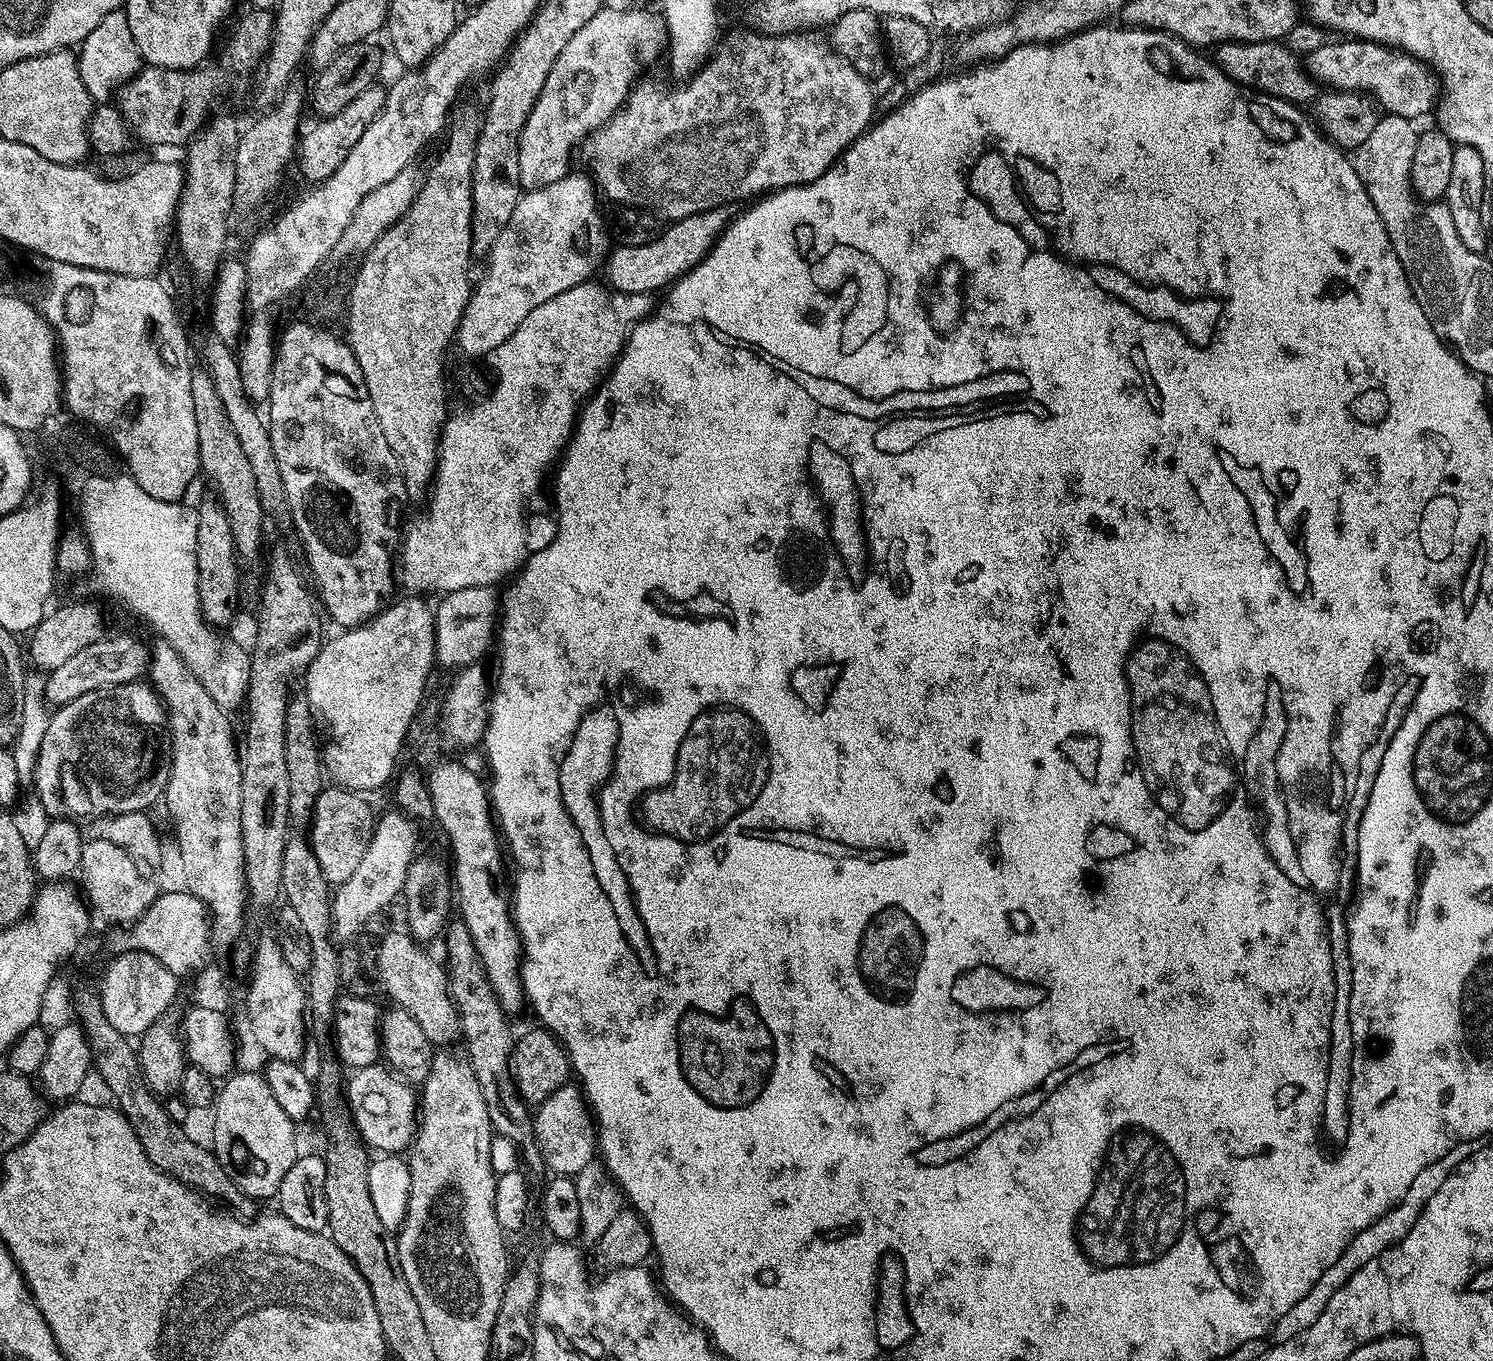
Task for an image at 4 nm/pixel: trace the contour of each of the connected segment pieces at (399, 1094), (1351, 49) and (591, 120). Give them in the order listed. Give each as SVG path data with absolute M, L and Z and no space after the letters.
M377 1062L355 1069L347 1077L346 1094L347 1090L350 1119L369 1149L377 1148L380 1154L400 1154L411 1148L418 1123L418 1096L413 1085Z
M1336 38L1327 44L1318 46L1318 50L1307 53L1302 63L1318 82L1329 89L1342 92L1366 92L1387 115L1401 116L1413 122L1419 121L1419 116L1424 116L1427 112L1429 115L1435 109L1436 101L1442 91L1435 71L1423 60L1417 56L1411 56L1409 52L1402 52L1386 44L1376 44L1372 40Z
M608 6L600 7L598 14L594 14L594 18L590 18L590 22L586 22L586 26L582 26L582 30L578 30L574 38L570 38L570 42L566 42L550 74L546 74L546 82L534 106L528 111L528 117L522 126L520 141L518 141L518 178L521 189L529 190L548 186L570 172L568 159L571 156L573 159L574 149L585 136L595 128L600 128L624 105L641 75L639 74L640 64L654 59L661 48L663 51L665 44L665 22L661 15L656 13L655 16L644 8L632 8L629 12L615 12Z

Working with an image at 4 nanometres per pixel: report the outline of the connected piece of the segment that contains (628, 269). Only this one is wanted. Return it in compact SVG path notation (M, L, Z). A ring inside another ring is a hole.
M731 207L711 208L690 218L673 220L667 225L661 236L653 235L644 244L621 243L621 248L614 247L607 253L602 264L603 279L608 287L616 292L655 293L655 288L663 289L675 278L679 278L699 264L716 242L717 236L728 227L733 219Z

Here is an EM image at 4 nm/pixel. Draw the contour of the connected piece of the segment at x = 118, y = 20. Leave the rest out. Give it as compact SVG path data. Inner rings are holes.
M125 12L106 14L90 34L78 45L76 66L80 71L82 86L88 91L89 97L96 102L108 102L113 99L116 90L131 79L142 67L142 57L136 48L134 36L130 34L128 15Z

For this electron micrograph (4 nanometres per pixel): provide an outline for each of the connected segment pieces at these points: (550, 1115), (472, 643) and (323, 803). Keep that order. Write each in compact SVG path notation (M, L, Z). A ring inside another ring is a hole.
M569 1082L554 1090L535 1112L536 1143L540 1145L544 1166L549 1173L574 1178L582 1166L593 1163L598 1152L598 1128L583 1091L575 1083Z
M493 585L486 587L467 587L445 593L439 600L438 606L434 608L434 630L435 630L435 661L441 666L459 670L463 666L475 663L490 646L494 640L496 625L498 622L498 594Z
M328 786L318 793L316 804L312 808L312 852L321 866L322 874L333 881L341 882L347 879L362 858L366 843L364 819L368 816L368 804L364 800L367 799L363 795L348 791L347 788Z

